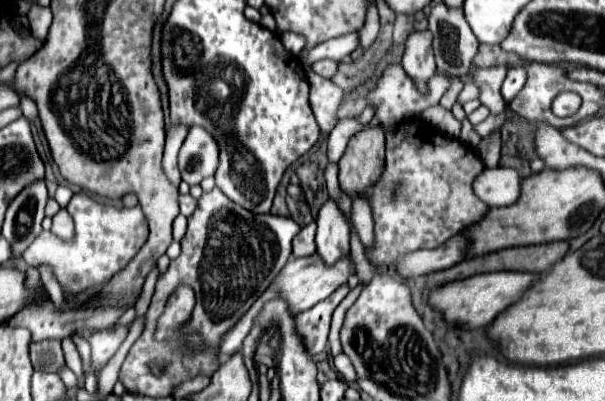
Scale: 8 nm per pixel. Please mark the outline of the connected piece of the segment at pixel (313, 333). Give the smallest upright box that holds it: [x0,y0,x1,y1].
[295,283,351,357]

